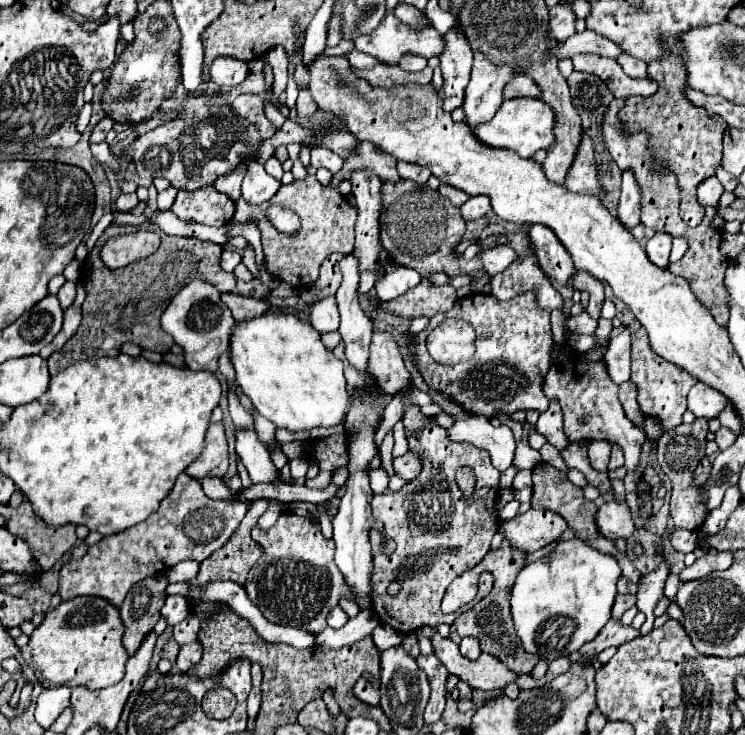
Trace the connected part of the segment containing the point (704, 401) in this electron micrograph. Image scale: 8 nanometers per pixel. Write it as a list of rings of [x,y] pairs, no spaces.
[[[698,381],[688,393],[688,409],[696,417],[704,417],[704,419],[718,417],[718,413],[724,409],[724,405],[726,405],[726,397],[722,393],[718,393],[718,389],[714,389],[702,381]]]

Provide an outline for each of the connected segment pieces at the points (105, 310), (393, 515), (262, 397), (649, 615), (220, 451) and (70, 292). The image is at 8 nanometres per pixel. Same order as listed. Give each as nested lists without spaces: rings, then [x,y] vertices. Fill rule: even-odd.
[[[108,227],[100,235],[88,255],[88,261],[92,259],[92,271],[86,271],[82,277],[88,293],[86,301],[82,303],[82,323],[72,339],[60,351],[48,357],[50,375],[64,371],[70,363],[76,361],[116,357],[120,353],[120,345],[128,341],[158,353],[170,351],[174,341],[160,329],[160,313],[164,311],[164,303],[168,303],[186,283],[194,279],[216,285],[218,291],[232,291],[236,287],[234,273],[226,273],[220,267],[222,247],[216,243],[160,233],[162,245],[154,255],[128,267],[108,269],[100,259],[100,249],[110,237],[114,237],[114,227]]]
[[[406,403],[402,421],[406,421],[408,451],[420,457],[422,471],[400,491],[386,491],[382,495],[374,495],[372,499],[372,515],[376,521],[376,525],[370,529],[370,543],[374,549],[372,611],[382,623],[394,627],[400,633],[410,633],[424,625],[452,625],[454,619],[465,609],[472,609],[490,593],[494,577],[490,573],[484,573],[478,583],[478,595],[472,599],[472,603],[450,615],[440,611],[440,603],[448,585],[460,573],[476,567],[490,551],[490,541],[498,529],[494,503],[498,495],[500,471],[490,463],[488,451],[482,451],[470,443],[452,441],[448,437],[448,429],[440,427],[434,417],[422,415],[418,405]],[[408,421],[426,423],[408,435]],[[462,467],[468,467],[476,477],[472,497],[464,497],[464,493],[456,485],[456,471],[460,471]],[[382,535],[388,535],[398,543],[392,557],[384,557],[378,549]],[[392,581],[400,583],[400,591],[396,595],[388,593]]]
[[[282,313],[242,321],[232,333],[230,359],[238,387],[276,427],[298,433],[342,423],[350,397],[342,361],[324,347],[320,333],[310,323]]]
[[[662,561],[652,573],[642,575],[638,581],[638,593],[636,593],[636,607],[646,613],[646,623],[640,627],[640,635],[648,635],[654,627],[654,607],[664,597],[664,585],[670,575],[672,565],[668,561]]]
[[[212,423],[206,433],[206,445],[200,457],[188,465],[186,473],[194,479],[224,477],[228,471],[228,441],[222,423]]]
[[[66,281],[62,287],[60,287],[60,291],[58,291],[58,301],[60,301],[60,307],[62,309],[68,309],[72,303],[74,303],[74,297],[76,297],[76,283],[70,283],[70,281]]]

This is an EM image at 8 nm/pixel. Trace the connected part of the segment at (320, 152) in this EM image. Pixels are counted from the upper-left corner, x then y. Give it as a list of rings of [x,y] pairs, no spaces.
[[[312,147],[310,155],[312,155],[312,165],[316,169],[326,167],[330,173],[338,173],[342,169],[342,157],[338,157],[336,153],[332,153],[326,147]]]

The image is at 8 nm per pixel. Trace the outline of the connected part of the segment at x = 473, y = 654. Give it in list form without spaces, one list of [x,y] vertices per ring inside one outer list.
[[[464,637],[462,639],[462,643],[460,643],[460,653],[464,655],[464,657],[468,657],[468,659],[478,659],[480,657],[480,643],[474,639],[474,637]]]

